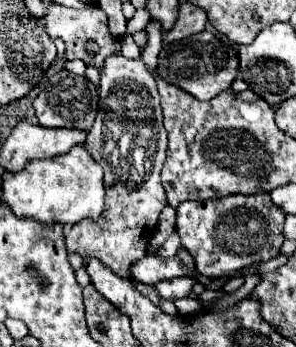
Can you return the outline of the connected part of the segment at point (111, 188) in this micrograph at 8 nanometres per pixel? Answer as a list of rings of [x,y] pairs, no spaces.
[[[114,53],[114,55],[110,55],[110,57],[104,61],[104,65],[102,65],[102,69],[100,69],[100,101],[98,101],[98,107],[100,107],[100,111],[98,111],[98,115],[96,115],[96,121],[94,121],[92,129],[88,131],[88,137],[86,137],[84,147],[90,151],[90,155],[92,155],[92,157],[100,163],[100,167],[104,169],[104,189],[106,189],[104,211],[102,211],[102,217],[100,217],[98,221],[88,221],[88,219],[86,219],[86,221],[82,221],[82,223],[76,223],[76,225],[70,229],[70,233],[66,235],[66,247],[68,247],[70,253],[76,253],[76,255],[80,255],[80,257],[96,257],[96,259],[102,261],[106,267],[110,267],[112,273],[116,273],[116,275],[120,275],[120,277],[124,277],[124,279],[130,279],[130,277],[132,277],[132,275],[130,275],[132,263],[140,261],[140,259],[146,255],[148,241],[150,241],[150,237],[156,233],[158,217],[160,217],[162,209],[168,205],[168,203],[166,203],[164,189],[162,189],[162,185],[160,185],[160,169],[162,169],[162,165],[164,165],[164,161],[166,161],[166,141],[168,141],[168,139],[166,139],[166,129],[164,129],[164,125],[162,125],[162,109],[160,109],[160,95],[158,95],[158,89],[156,89],[156,79],[154,79],[154,75],[150,73],[150,69],[142,63],[142,59],[126,59],[126,57],[122,57],[120,53]]]

